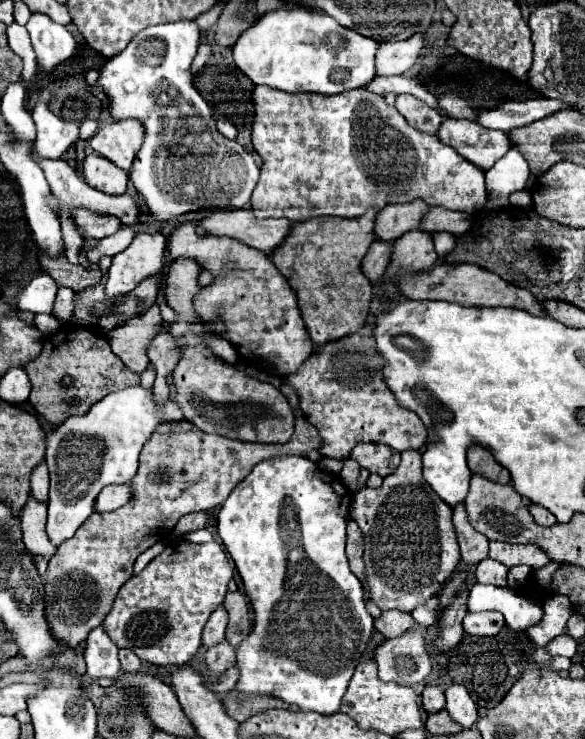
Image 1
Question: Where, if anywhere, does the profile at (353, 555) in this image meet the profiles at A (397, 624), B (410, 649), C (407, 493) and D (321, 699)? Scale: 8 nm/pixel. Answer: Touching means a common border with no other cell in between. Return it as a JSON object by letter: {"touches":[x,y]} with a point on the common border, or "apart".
{"A":"apart","B":"apart","C":{"touches":[363,545]},"D":{"touches":[346,555]}}

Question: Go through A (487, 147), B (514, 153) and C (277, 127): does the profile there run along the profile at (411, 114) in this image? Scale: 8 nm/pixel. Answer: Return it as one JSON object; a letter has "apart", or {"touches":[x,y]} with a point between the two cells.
{"A":{"touches":[440,126]},"B":"apart","C":{"touches":[412,125]}}

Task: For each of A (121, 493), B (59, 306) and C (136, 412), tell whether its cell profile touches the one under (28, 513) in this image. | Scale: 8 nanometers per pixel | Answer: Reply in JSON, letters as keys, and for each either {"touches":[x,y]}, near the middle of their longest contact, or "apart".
{"A":"apart","B":"apart","C":{"touches":[45,528]}}

